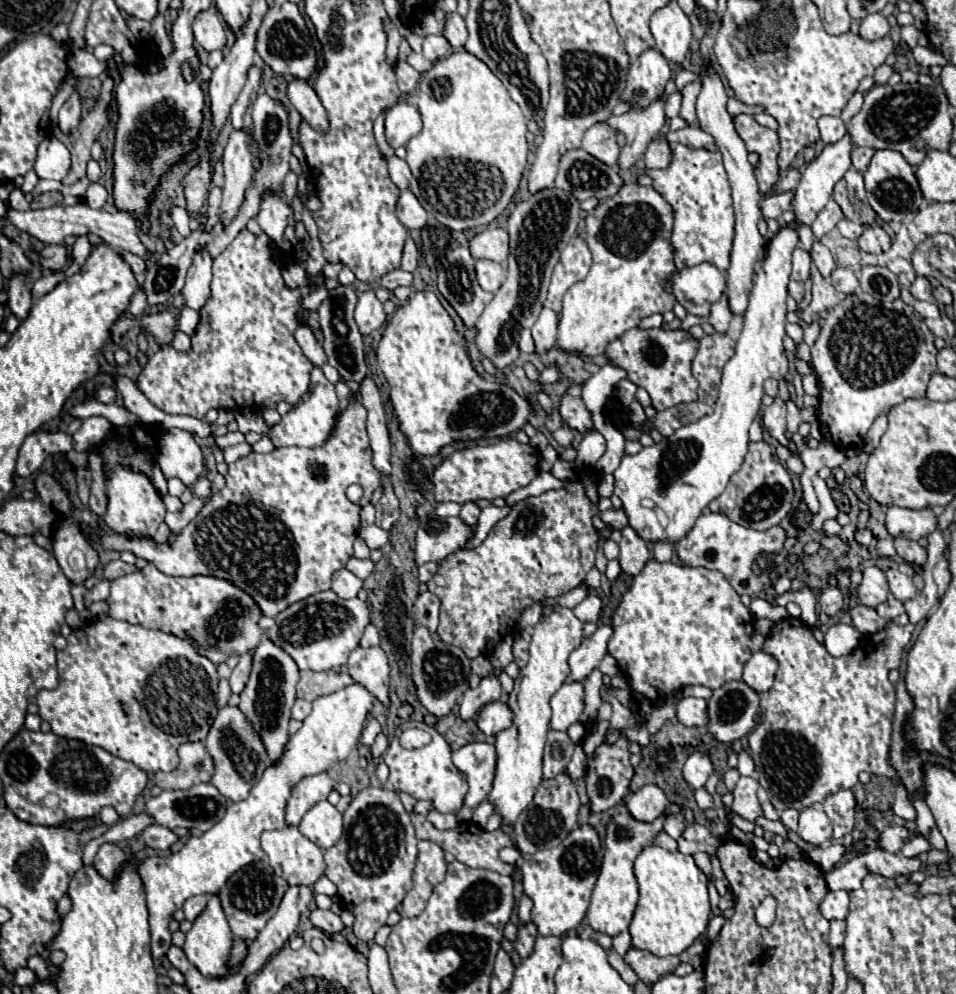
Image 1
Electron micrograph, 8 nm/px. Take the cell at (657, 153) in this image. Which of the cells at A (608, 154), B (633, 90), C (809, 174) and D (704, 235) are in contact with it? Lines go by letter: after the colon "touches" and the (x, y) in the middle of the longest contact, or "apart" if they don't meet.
A: apart
B: apart
C: apart
D: touches (669, 162)

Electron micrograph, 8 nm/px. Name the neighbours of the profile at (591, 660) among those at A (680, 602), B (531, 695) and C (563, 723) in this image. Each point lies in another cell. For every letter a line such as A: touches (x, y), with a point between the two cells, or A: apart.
A: touches (610, 637)
B: touches (569, 656)
C: touches (575, 680)

